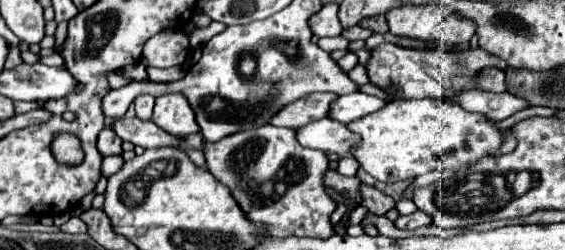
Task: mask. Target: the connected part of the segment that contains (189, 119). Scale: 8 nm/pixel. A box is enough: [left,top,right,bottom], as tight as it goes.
[153,93,199,137]

